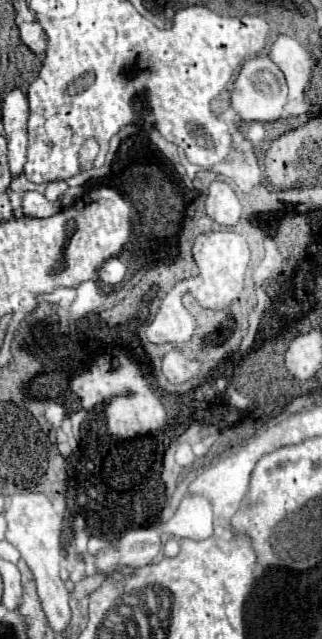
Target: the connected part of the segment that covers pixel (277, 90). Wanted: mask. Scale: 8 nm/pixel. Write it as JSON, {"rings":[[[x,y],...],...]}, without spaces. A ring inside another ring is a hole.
{"rings":[[[255,57],[245,61],[245,65],[241,67],[237,79],[235,79],[235,87],[231,93],[231,107],[239,113],[239,117],[243,121],[271,121],[271,99],[273,105],[277,105],[277,109],[283,109],[283,93],[287,91],[287,83],[285,77],[281,73],[281,69],[269,59],[269,57]]]}

